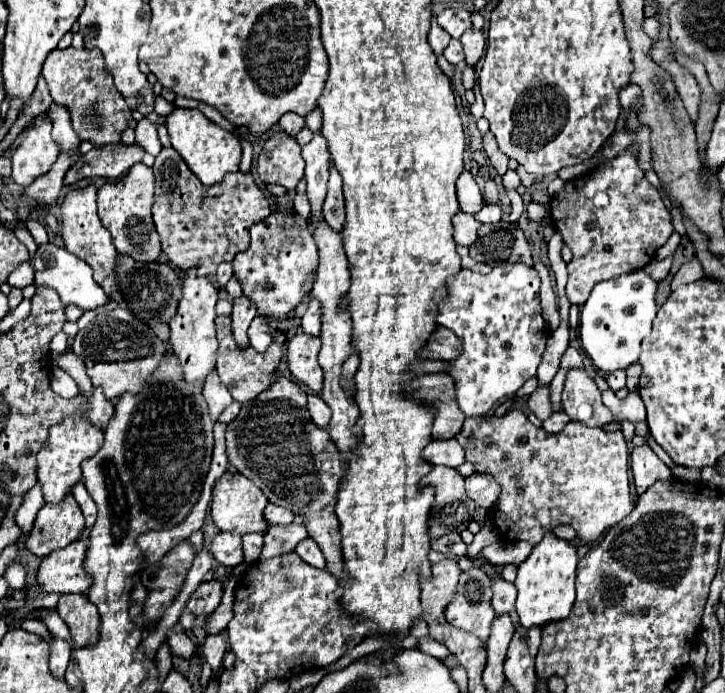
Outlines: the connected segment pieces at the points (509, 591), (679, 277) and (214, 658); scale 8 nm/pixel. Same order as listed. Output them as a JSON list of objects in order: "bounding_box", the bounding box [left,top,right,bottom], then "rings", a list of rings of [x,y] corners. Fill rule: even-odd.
[{"bounding_box":[491,577,517,613],"rings":[[[495,577],[491,579],[491,591],[493,591],[493,597],[491,597],[491,607],[495,609],[495,613],[509,613],[513,607],[515,607],[515,597],[517,597],[517,589],[513,583],[501,579],[501,577]]]},{"bounding_box":[671,261,703,289],"rings":[[[689,261],[689,263],[683,263],[681,269],[675,273],[673,281],[671,281],[671,289],[677,289],[677,285],[683,285],[683,283],[693,283],[697,279],[703,277],[703,267],[699,261]]]},{"bounding_box":[201,633,227,671],"rings":[[[217,633],[217,635],[209,635],[201,647],[203,657],[207,659],[207,663],[211,665],[213,671],[217,671],[223,663],[223,655],[227,651],[227,639],[225,633]]]}]

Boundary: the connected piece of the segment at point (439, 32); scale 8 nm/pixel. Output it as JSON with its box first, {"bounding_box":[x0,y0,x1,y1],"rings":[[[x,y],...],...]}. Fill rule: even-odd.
{"bounding_box":[427,17,451,55],"rings":[[[437,17],[431,19],[431,29],[429,29],[427,39],[429,39],[429,45],[433,47],[433,51],[439,55],[439,53],[443,53],[443,49],[445,49],[447,43],[451,41],[451,37],[447,35],[447,31],[443,31],[443,27],[439,27],[439,23],[435,23],[435,19],[437,19]]]}

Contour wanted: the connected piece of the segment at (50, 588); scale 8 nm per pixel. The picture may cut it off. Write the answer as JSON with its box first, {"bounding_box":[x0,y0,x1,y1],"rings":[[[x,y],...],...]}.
{"bounding_box":[37,543,91,593],"rings":[[[71,543],[53,551],[41,561],[37,581],[45,593],[85,593],[91,587],[91,575],[83,571],[87,547]]]}

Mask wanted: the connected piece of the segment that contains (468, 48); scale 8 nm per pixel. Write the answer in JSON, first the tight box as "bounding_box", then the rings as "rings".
{"bounding_box":[461,29,485,67],"rings":[[[479,29],[465,31],[461,35],[461,43],[463,43],[463,49],[465,49],[465,63],[473,67],[481,59],[481,55],[485,51],[485,35],[483,35],[483,31],[479,31]]]}

